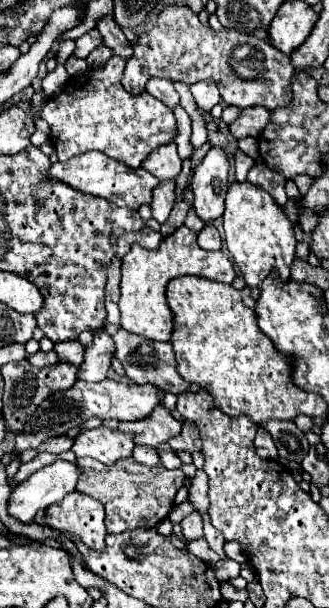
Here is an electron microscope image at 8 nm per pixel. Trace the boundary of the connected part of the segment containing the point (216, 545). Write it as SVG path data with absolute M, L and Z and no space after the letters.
M205 515L205 517L203 517L203 523L205 523L205 539L207 539L207 543L209 543L210 548L214 550L221 559L227 558L223 550L225 539L223 539L223 535L221 535L213 525L211 525L209 515Z

